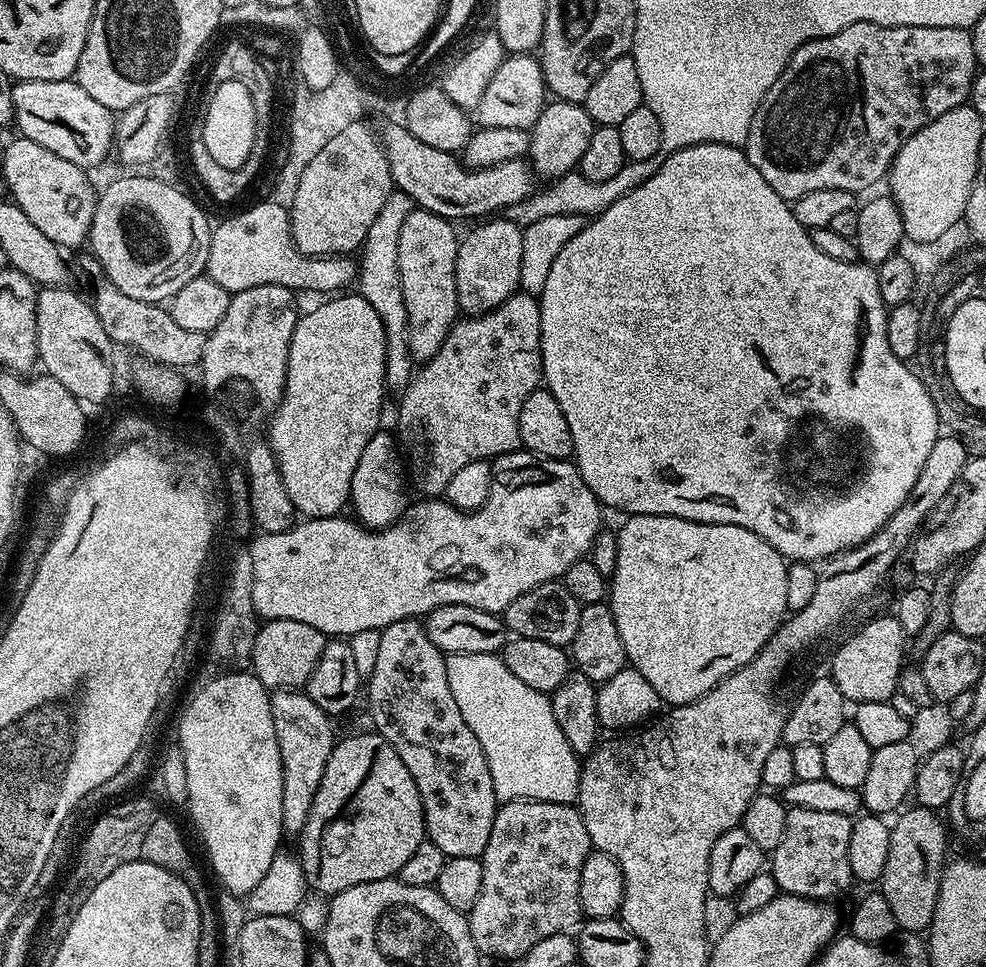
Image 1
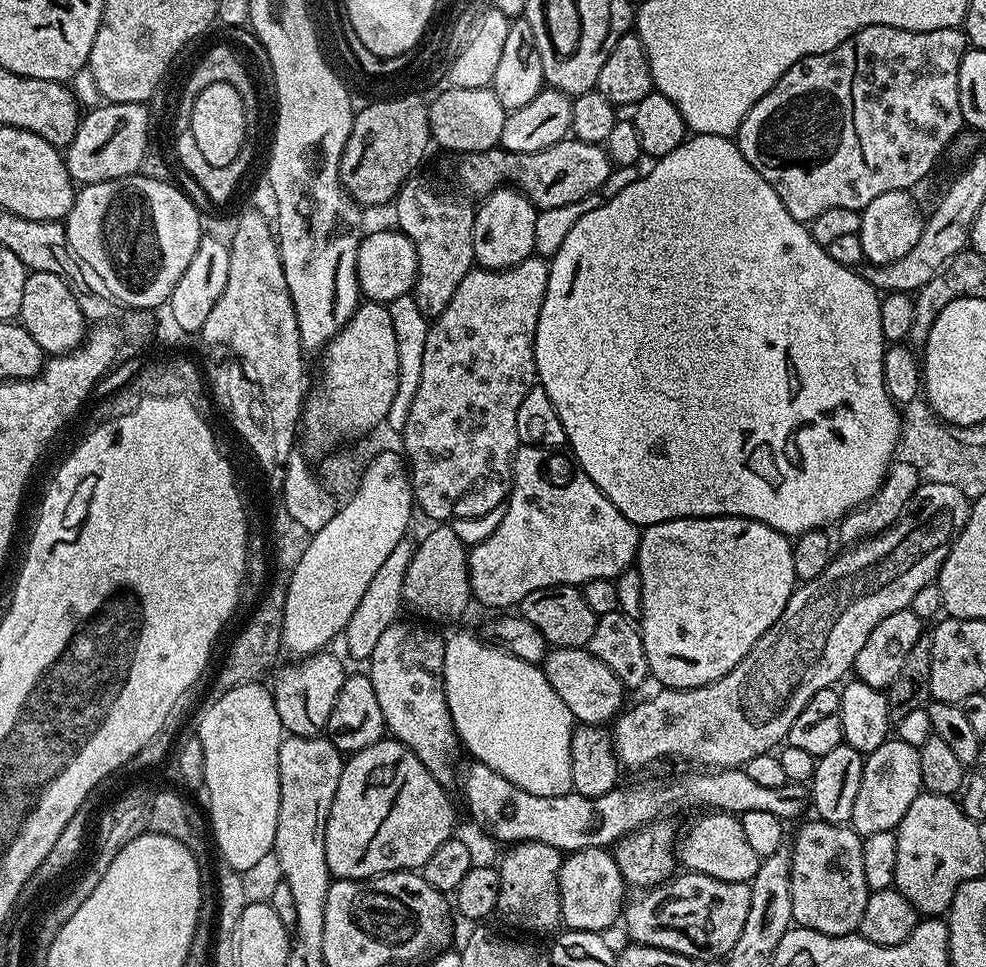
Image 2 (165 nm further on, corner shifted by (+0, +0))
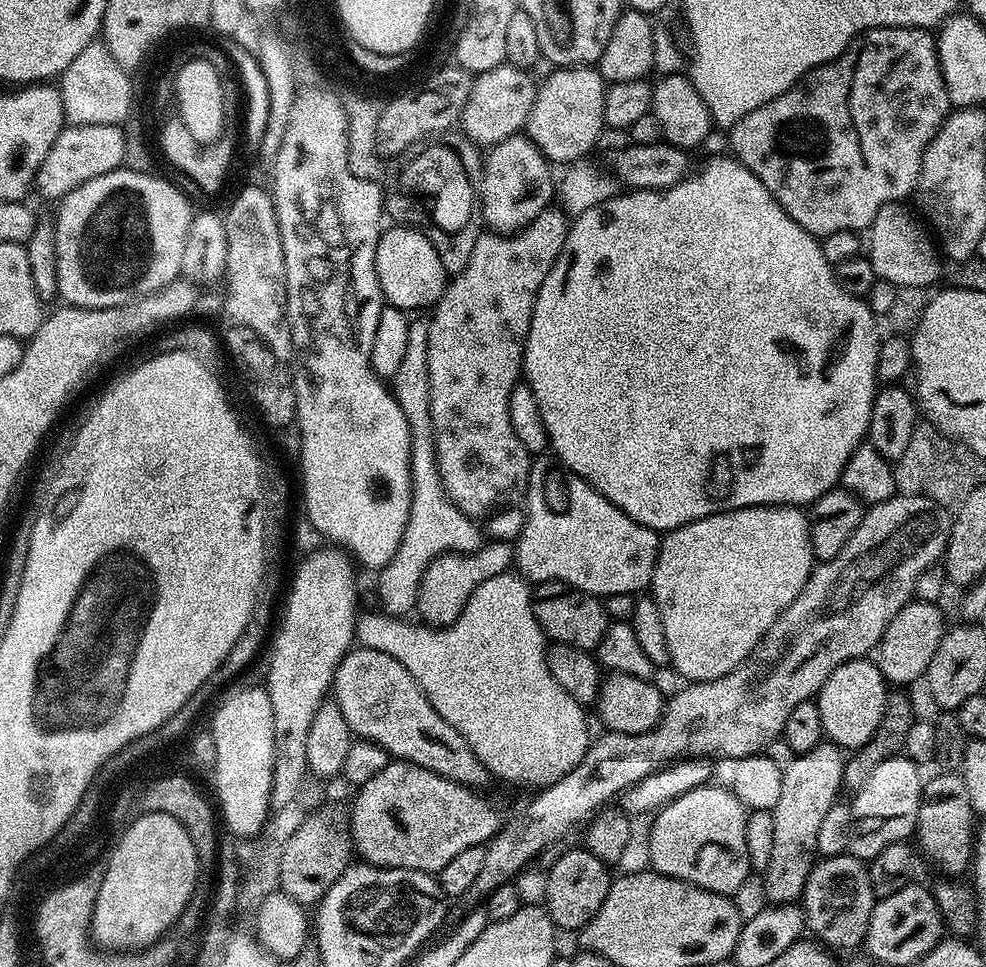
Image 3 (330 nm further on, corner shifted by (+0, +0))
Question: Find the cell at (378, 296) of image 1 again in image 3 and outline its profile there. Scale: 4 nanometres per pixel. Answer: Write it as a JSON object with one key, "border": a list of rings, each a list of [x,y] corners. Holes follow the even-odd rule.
{"border":[[[413,319],[408,326],[406,354],[398,370],[390,378],[390,391],[396,397],[402,414],[406,414],[406,426],[410,426],[410,518],[402,534],[402,542],[394,558],[379,571],[378,600],[381,611],[397,618],[409,615],[416,607],[419,584],[427,566],[444,553],[473,552],[482,544],[477,521],[462,514],[458,506],[444,492],[438,470],[438,454],[434,446],[434,422],[430,418],[430,370],[426,366],[428,349],[428,320]]]}

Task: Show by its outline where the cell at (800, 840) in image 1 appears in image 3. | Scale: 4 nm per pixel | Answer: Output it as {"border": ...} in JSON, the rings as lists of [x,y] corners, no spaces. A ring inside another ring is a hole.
{"border":[[[851,854],[817,859],[810,870],[810,878],[806,878],[802,897],[807,931],[812,931],[811,935],[821,945],[832,950],[861,947],[877,899],[870,886],[870,874],[865,861]]]}

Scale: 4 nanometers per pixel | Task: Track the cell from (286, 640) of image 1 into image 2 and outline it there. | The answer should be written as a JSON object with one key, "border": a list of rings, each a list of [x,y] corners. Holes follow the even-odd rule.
{"border":[[[321,650],[307,657],[297,668],[277,667],[274,672],[276,685],[270,691],[280,719],[280,727],[285,733],[294,736],[319,736],[330,722],[330,710],[338,698],[346,679],[344,664],[332,653],[332,650]]]}

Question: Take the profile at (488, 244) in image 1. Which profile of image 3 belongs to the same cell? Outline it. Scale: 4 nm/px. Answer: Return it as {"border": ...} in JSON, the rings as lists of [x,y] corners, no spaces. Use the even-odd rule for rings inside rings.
{"border":[[[517,134],[491,145],[483,157],[480,174],[480,215],[483,223],[497,234],[511,234],[534,222],[534,218],[553,203],[552,171],[553,165],[527,135]]]}

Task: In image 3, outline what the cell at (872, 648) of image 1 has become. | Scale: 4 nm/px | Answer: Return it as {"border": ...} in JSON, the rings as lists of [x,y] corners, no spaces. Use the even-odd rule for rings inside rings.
{"border":[[[913,599],[886,626],[884,637],[878,645],[878,663],[885,681],[892,686],[908,686],[919,681],[930,666],[930,658],[934,658],[934,650],[938,650],[938,642],[942,642],[946,631],[945,613],[939,603],[931,604],[925,600]]]}

